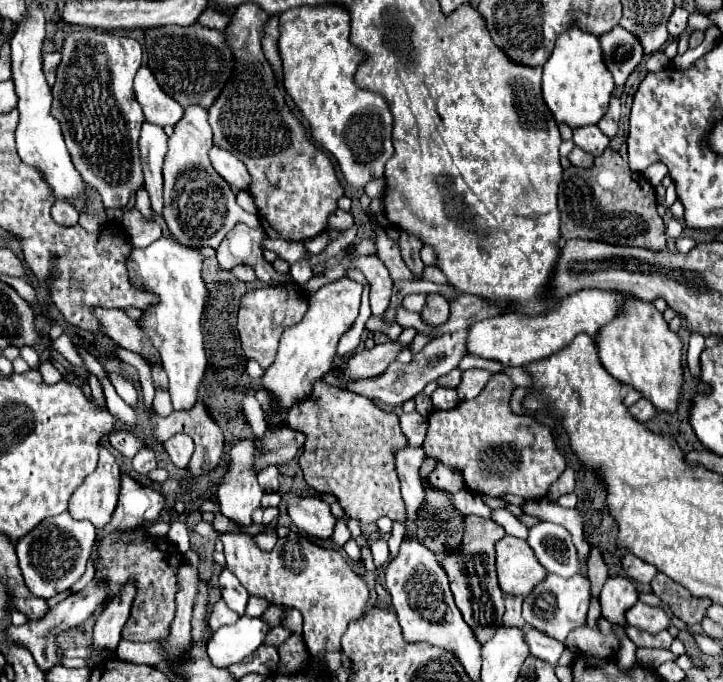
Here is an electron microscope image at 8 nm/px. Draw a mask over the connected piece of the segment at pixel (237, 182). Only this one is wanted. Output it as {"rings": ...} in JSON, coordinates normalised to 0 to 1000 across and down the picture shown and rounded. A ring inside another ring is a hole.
{"rings":[[[295,213],[289,221],[292,239],[297,245],[297,251],[325,277],[342,277],[344,268],[344,257],[342,257],[342,245],[311,216],[300,216]]]}

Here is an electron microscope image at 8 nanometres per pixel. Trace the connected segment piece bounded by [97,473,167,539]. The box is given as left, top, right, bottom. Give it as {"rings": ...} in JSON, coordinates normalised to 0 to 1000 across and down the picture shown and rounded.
{"rings":[[[176,694],[167,696],[167,720],[165,720],[165,738],[154,755],[154,764],[142,773],[142,779],[134,779],[134,790],[142,790],[145,784],[154,784],[159,779],[173,779],[173,776],[184,776],[184,773],[195,773],[198,764],[217,764],[223,749],[228,746],[231,738],[231,726],[220,717],[212,717],[206,711],[192,708],[189,702],[178,699]]]}

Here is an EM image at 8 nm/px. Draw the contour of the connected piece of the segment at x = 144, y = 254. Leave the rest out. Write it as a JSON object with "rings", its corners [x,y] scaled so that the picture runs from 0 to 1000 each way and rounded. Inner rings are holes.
{"rings":[[[223,348],[201,365],[187,362],[181,368],[181,374],[176,377],[176,397],[178,397],[181,415],[217,435],[214,447],[198,453],[192,479],[206,491],[212,506],[220,512],[225,538],[234,550],[234,579],[237,579],[242,603],[264,603],[270,597],[275,565],[286,547],[286,521],[284,521],[284,509],[281,509],[281,477],[278,477],[278,468],[284,459],[284,441],[286,441],[286,430],[289,430],[284,409],[281,409],[284,377],[286,377],[284,362],[256,362],[256,359],[245,356],[239,348]]]}

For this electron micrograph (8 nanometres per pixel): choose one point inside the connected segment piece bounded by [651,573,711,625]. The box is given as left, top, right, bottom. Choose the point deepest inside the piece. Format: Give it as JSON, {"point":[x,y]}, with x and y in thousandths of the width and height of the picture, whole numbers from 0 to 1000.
{"point":[953,893]}

